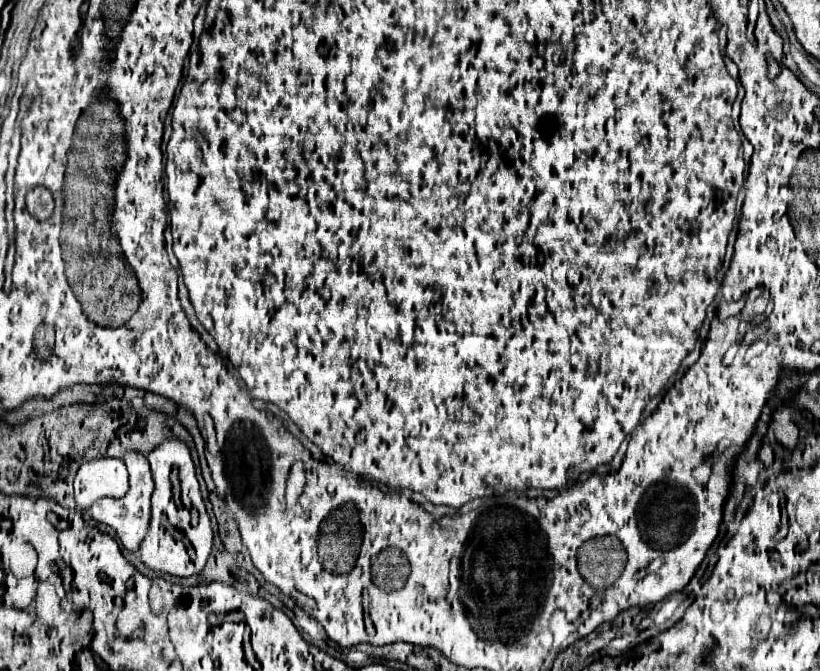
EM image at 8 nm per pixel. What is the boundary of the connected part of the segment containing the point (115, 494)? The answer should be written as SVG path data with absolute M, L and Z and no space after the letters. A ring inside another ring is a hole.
M119 458L85 462L74 479L77 510L85 512L99 498L123 498L129 492L129 474Z

